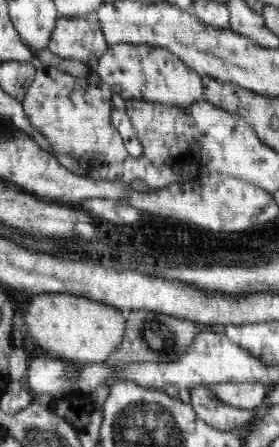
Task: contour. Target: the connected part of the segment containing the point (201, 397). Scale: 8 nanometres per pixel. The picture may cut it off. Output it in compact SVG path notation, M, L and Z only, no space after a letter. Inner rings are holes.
M204 385L191 388L190 404L199 419L220 431L240 428L253 417L253 410L226 405Z

